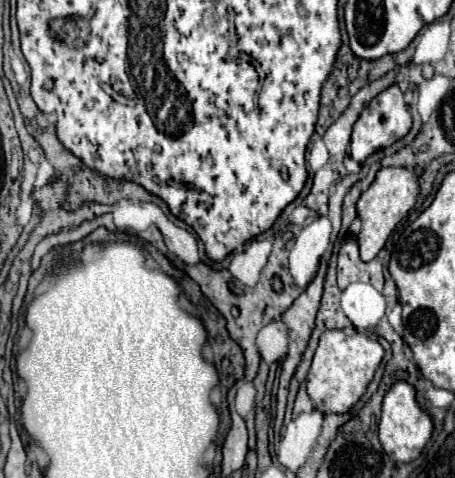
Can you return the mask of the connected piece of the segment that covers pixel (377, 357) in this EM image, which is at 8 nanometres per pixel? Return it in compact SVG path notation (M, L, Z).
M328 330L320 336L320 344L316 348L312 368L308 372L308 396L314 402L316 410L324 414L346 414L366 392L372 382L380 362L384 358L384 348L378 340L370 340L360 332L344 332L344 330Z

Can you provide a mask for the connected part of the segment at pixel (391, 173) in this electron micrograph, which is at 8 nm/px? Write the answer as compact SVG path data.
M396 166L396 168L382 168L376 174L376 180L360 196L360 200L356 204L358 216L362 218L362 230L358 232L356 238L358 238L358 244L360 244L360 258L364 262L372 260L384 248L390 232L410 212L410 208L414 208L418 194L420 194L420 184L418 184L418 176L414 174L414 170Z

